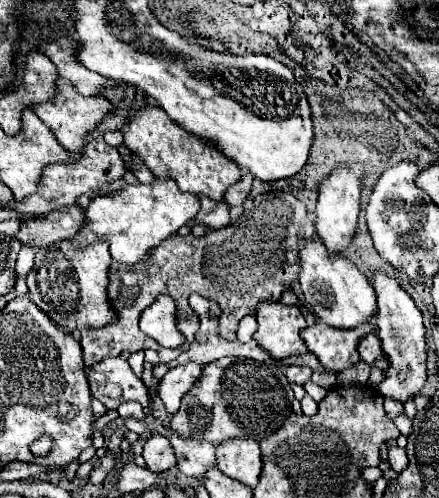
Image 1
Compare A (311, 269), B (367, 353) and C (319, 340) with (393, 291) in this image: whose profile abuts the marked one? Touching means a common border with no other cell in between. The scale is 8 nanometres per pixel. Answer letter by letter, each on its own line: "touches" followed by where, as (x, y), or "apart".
A: touches (376, 297)
B: touches (384, 351)
C: touches (375, 325)

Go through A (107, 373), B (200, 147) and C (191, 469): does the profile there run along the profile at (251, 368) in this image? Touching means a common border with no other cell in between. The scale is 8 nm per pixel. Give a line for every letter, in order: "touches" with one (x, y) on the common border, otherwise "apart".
A: apart
B: apart
C: touches (192, 436)

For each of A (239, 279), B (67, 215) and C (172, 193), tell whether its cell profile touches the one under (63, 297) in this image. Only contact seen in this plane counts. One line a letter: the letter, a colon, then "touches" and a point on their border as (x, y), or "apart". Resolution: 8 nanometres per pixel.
A: touches (108, 304)
B: touches (55, 242)
C: touches (95, 241)

